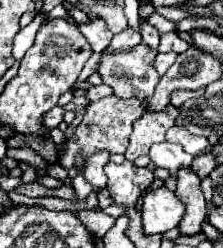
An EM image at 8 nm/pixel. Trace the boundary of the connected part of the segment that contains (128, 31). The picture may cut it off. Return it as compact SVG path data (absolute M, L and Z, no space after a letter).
M128 27L122 33L114 35L114 39L112 39L112 43L110 43L110 47L106 51L110 51L110 53L122 53L122 51L128 51L128 49L136 47L140 41L142 41L140 34L131 27Z

